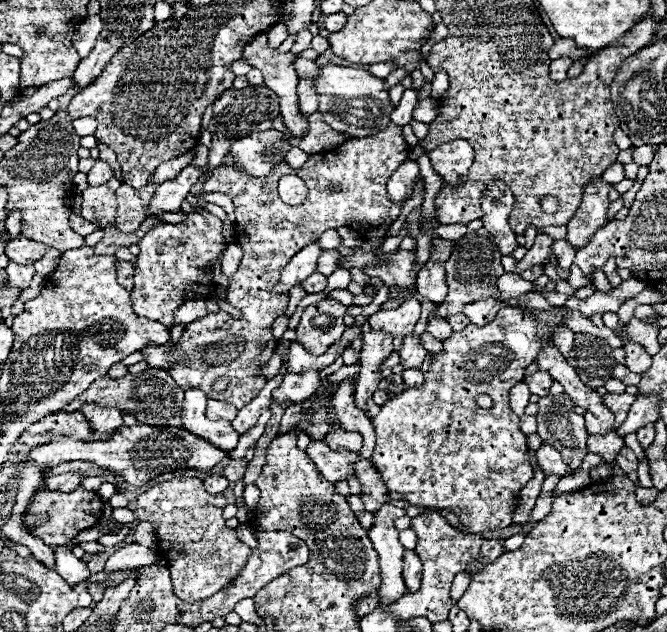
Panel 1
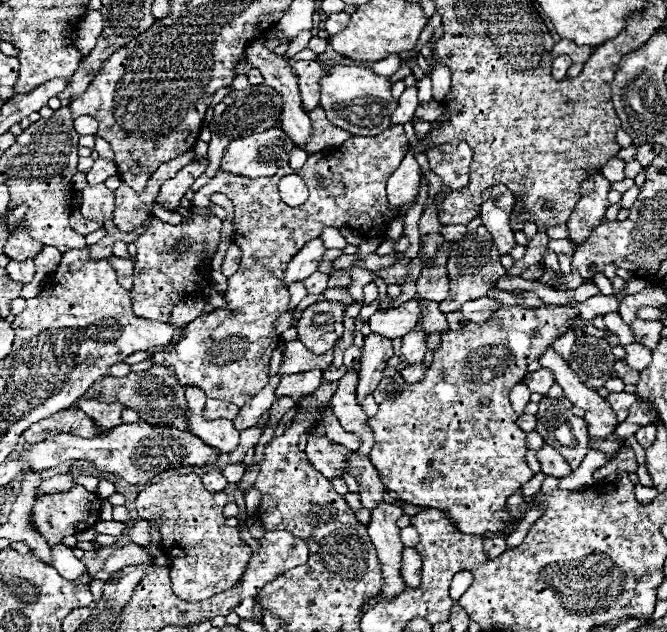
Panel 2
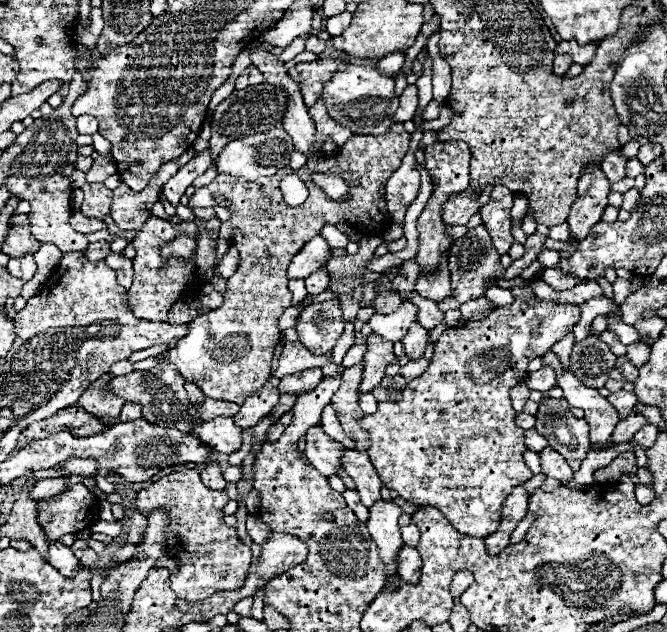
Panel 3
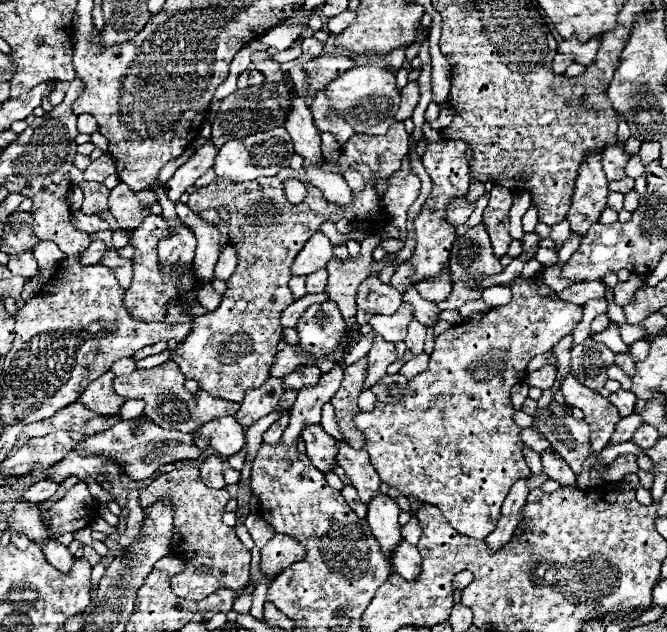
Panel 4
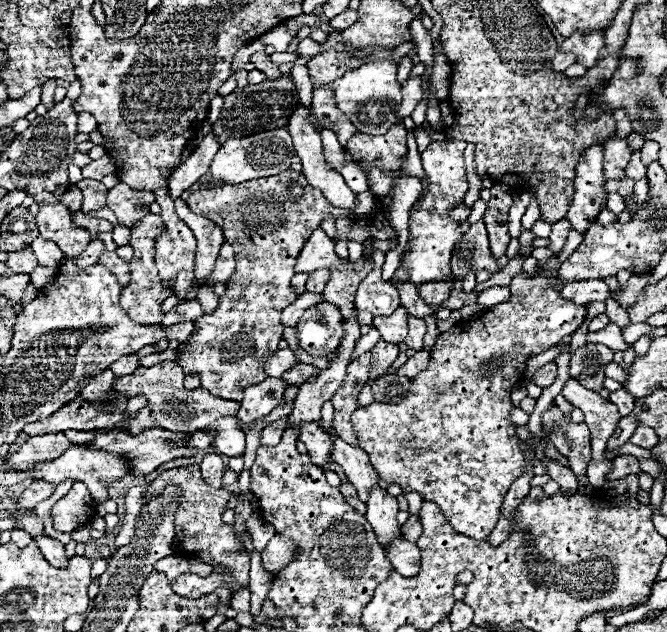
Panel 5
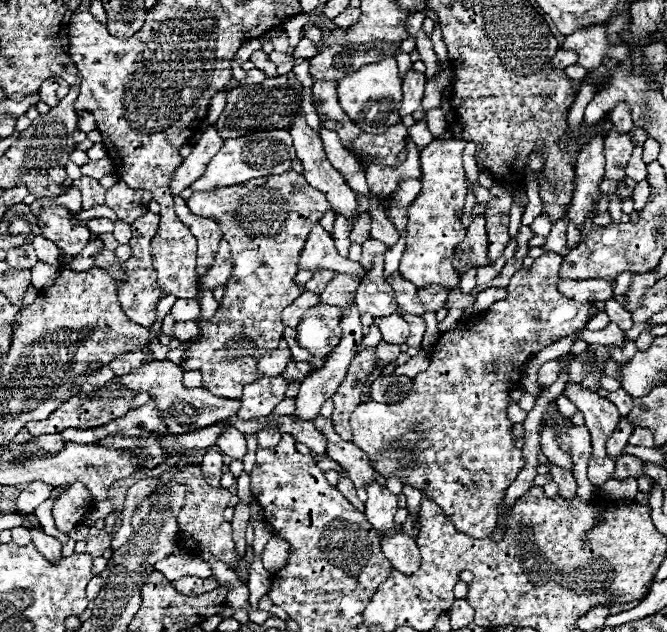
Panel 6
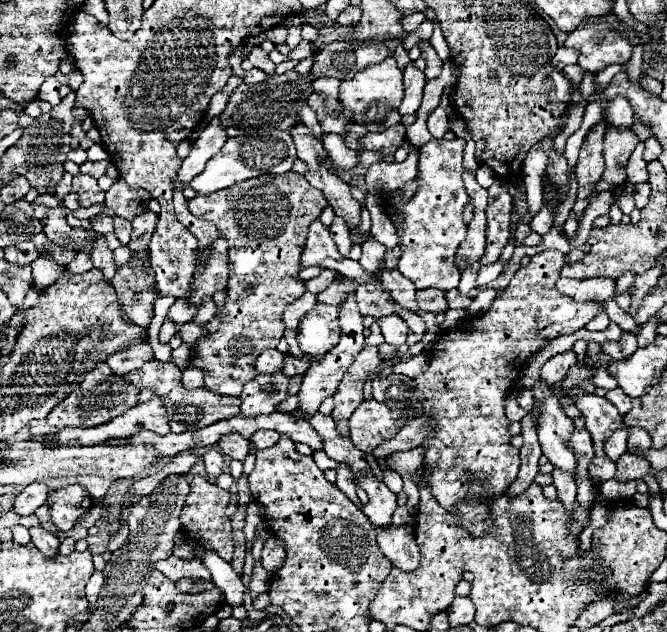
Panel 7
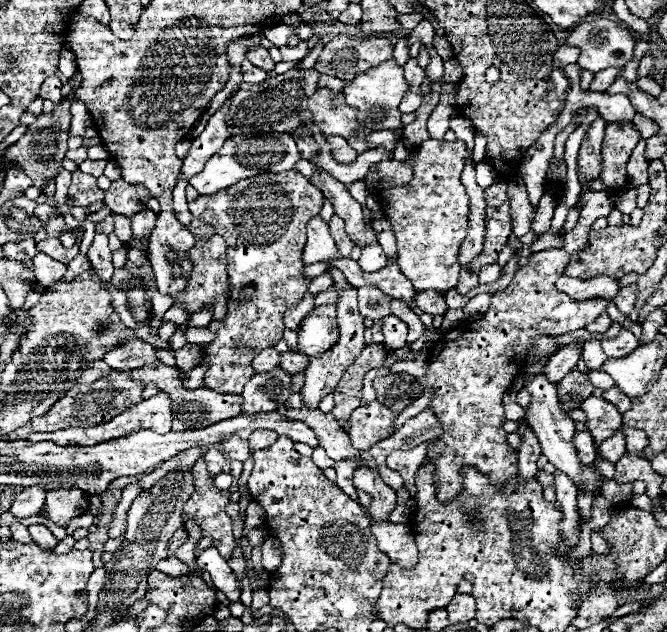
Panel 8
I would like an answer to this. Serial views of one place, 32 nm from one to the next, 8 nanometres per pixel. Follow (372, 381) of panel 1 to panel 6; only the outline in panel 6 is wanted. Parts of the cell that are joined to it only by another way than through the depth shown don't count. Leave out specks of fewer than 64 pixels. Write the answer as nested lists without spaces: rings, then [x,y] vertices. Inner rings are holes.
[[[380,342],[380,344],[376,346],[376,358],[378,358],[378,366],[380,366],[380,370],[382,370],[386,364],[390,364],[392,360],[396,360],[398,354],[400,354],[400,348],[398,348],[398,346]]]

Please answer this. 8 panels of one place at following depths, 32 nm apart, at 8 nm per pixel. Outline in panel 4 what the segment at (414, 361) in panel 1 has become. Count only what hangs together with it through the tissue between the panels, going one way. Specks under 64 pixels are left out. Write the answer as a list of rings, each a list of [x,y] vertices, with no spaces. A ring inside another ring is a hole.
[[[416,318],[410,322],[410,326],[408,326],[408,336],[406,336],[406,346],[408,346],[408,350],[416,356],[416,354],[420,354],[422,350],[424,350],[424,338],[426,338],[426,326],[424,324],[420,324]]]

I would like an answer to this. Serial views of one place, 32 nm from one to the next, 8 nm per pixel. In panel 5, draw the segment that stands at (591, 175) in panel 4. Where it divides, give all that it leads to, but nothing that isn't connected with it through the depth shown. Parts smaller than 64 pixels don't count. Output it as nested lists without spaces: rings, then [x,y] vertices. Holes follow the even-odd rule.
[[[602,144],[588,146],[576,166],[576,178],[574,178],[574,200],[570,204],[570,210],[566,218],[570,220],[572,228],[578,232],[588,230],[588,226],[596,220],[596,214],[600,212],[606,192],[604,192],[604,156],[602,156]]]

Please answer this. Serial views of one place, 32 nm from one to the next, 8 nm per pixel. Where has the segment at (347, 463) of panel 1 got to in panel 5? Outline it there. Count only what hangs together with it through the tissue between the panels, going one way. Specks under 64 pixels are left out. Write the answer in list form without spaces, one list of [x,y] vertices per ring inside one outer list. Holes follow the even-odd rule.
[[[316,422],[300,424],[298,440],[308,446],[308,454],[316,466],[322,466],[330,460],[330,438],[322,428],[318,428]]]

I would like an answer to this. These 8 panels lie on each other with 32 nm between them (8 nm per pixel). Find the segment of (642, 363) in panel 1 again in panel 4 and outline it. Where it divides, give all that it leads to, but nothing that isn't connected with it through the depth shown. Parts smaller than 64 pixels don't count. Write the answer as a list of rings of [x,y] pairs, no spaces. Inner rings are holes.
[[[646,338],[630,344],[630,352],[632,352],[634,362],[636,360],[644,360],[644,356],[648,356],[648,348],[650,348],[650,340],[646,340]]]

